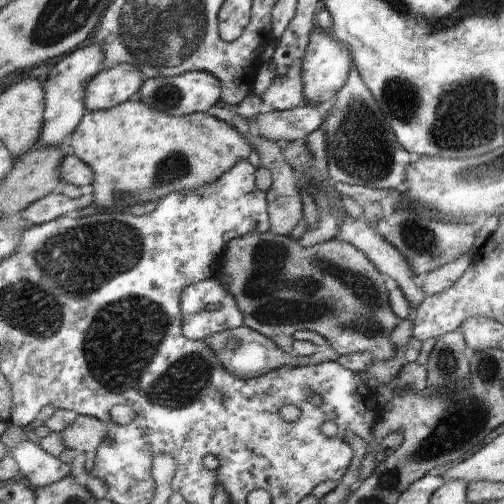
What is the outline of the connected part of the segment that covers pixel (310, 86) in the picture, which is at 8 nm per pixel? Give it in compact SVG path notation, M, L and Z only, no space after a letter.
M314 29L309 36L302 63L301 75L306 102L310 105L319 105L334 99L338 90L346 82L352 67L353 58L346 45L330 37L328 33Z

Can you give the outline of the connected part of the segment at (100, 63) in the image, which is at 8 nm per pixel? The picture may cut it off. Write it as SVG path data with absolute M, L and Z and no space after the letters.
M91 43L77 51L70 52L60 62L49 70L45 81L46 108L44 126L41 128L40 139L37 146L40 147L62 147L64 138L72 136L82 118L85 116L85 88L90 79L104 68L104 48L100 44Z

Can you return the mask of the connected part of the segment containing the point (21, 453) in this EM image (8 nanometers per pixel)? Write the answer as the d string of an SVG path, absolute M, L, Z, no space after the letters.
M31 439L22 441L9 450L18 463L18 478L24 478L32 487L42 488L70 476L70 466L47 453Z

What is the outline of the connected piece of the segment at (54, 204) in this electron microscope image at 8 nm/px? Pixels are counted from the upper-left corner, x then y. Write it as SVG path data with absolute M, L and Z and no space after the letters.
M50 193L34 201L29 207L16 214L15 220L24 227L36 226L68 214L71 210L80 210L93 203L94 193L71 199L63 193Z

